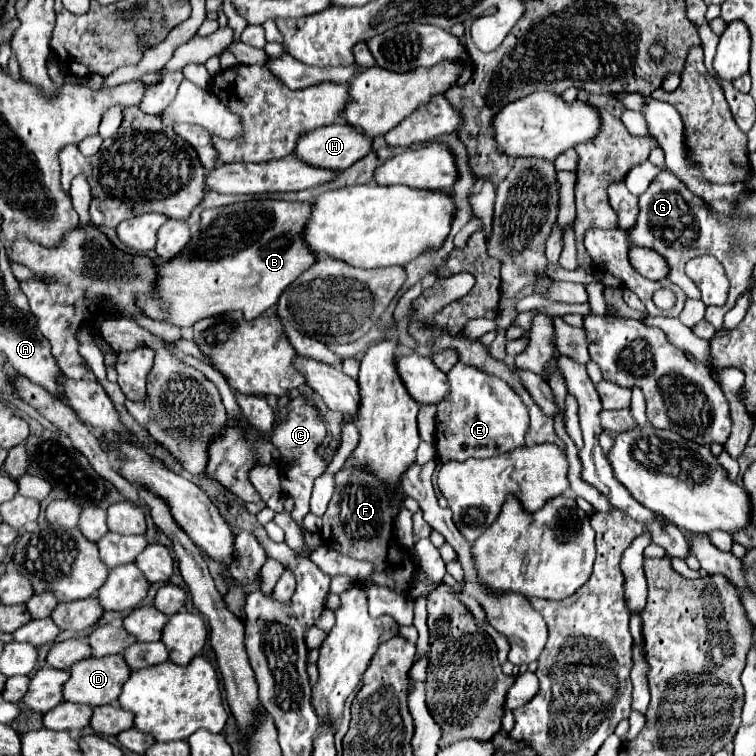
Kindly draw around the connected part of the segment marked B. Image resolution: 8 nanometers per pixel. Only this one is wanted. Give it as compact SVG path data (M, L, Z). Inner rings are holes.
M252 200L230 204L214 210L204 210L200 218L198 238L190 240L174 260L156 264L156 280L150 292L136 296L136 306L150 320L168 322L178 328L190 328L202 318L218 316L232 310L242 310L246 320L258 318L264 310L278 302L278 296L290 286L310 264L314 254L304 244L304 226L310 218L310 204L284 200Z

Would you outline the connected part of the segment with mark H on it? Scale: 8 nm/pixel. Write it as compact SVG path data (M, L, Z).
M332 124L332 126L322 126L316 130L304 132L298 138L294 154L298 160L302 160L308 166L340 172L340 170L346 170L348 166L352 166L354 162L358 162L360 158L364 158L370 152L370 144L372 144L372 140L366 138L356 128L346 128L346 124Z

